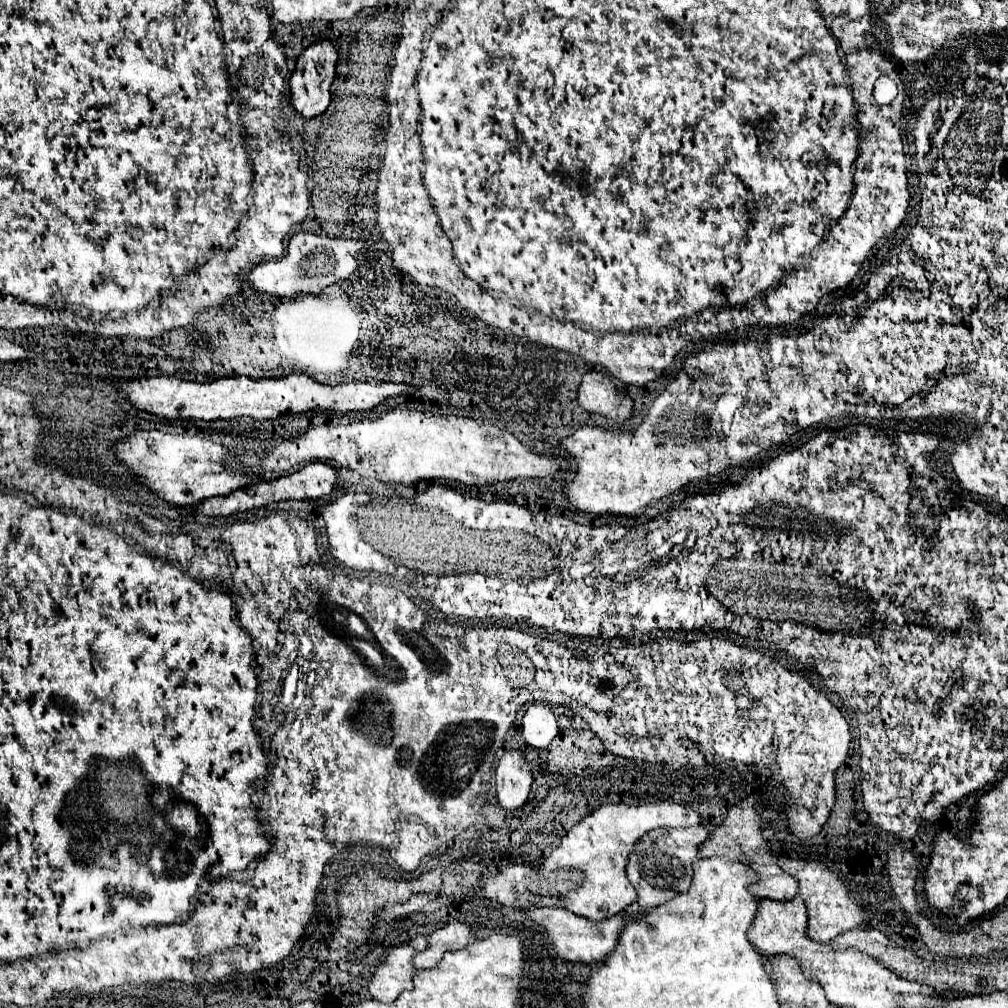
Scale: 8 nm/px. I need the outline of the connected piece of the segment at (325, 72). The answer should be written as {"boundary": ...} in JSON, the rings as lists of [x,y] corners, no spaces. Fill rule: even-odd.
{"boundary":[[[328,38],[316,40],[314,44],[310,44],[298,56],[294,74],[290,78],[290,92],[292,92],[292,104],[302,116],[314,118],[314,116],[322,114],[328,108],[328,104],[330,104],[330,86],[336,78],[336,64],[338,64],[338,50],[336,50],[334,42],[328,40]]]}

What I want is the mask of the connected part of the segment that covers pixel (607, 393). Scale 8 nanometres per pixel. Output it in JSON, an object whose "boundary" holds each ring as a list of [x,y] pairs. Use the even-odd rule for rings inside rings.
{"boundary":[[[586,372],[578,386],[578,400],[584,410],[592,414],[602,414],[606,418],[624,420],[632,412],[632,400],[620,394],[614,382],[602,372]]]}

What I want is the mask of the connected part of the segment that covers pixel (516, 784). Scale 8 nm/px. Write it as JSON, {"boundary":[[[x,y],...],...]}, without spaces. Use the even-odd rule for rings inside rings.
{"boundary":[[[516,750],[506,752],[496,766],[496,794],[504,810],[518,810],[530,792],[532,774],[524,756]]]}

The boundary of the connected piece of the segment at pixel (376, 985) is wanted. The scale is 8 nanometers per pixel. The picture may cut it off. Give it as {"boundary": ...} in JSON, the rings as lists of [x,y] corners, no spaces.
{"boundary":[[[400,946],[392,948],[380,968],[374,972],[374,978],[368,986],[370,994],[374,1000],[384,1000],[384,1002],[394,1002],[398,994],[406,988],[412,986],[412,978],[416,974],[414,966],[414,952],[404,950]]]}

